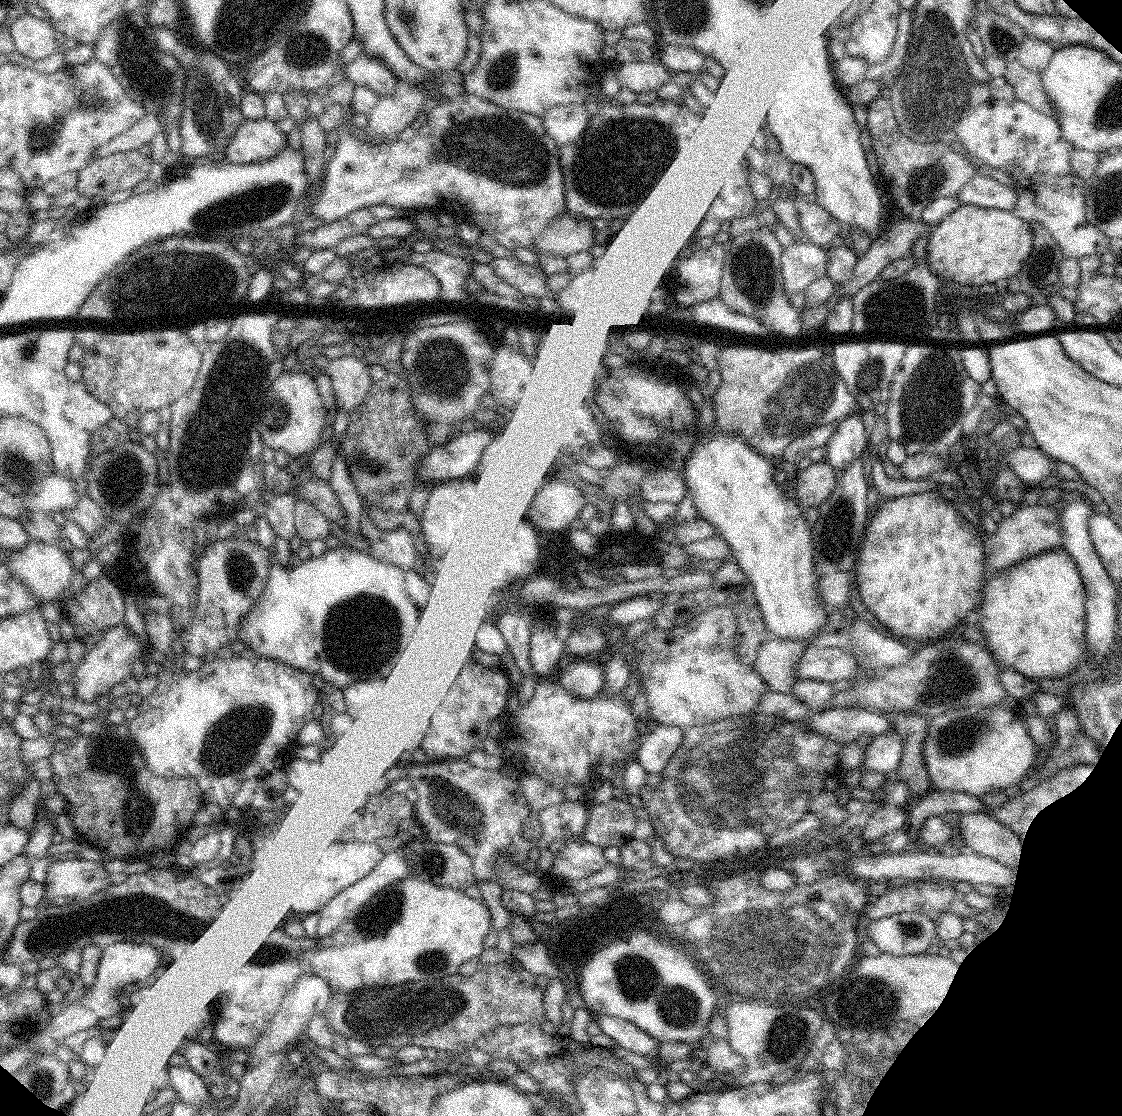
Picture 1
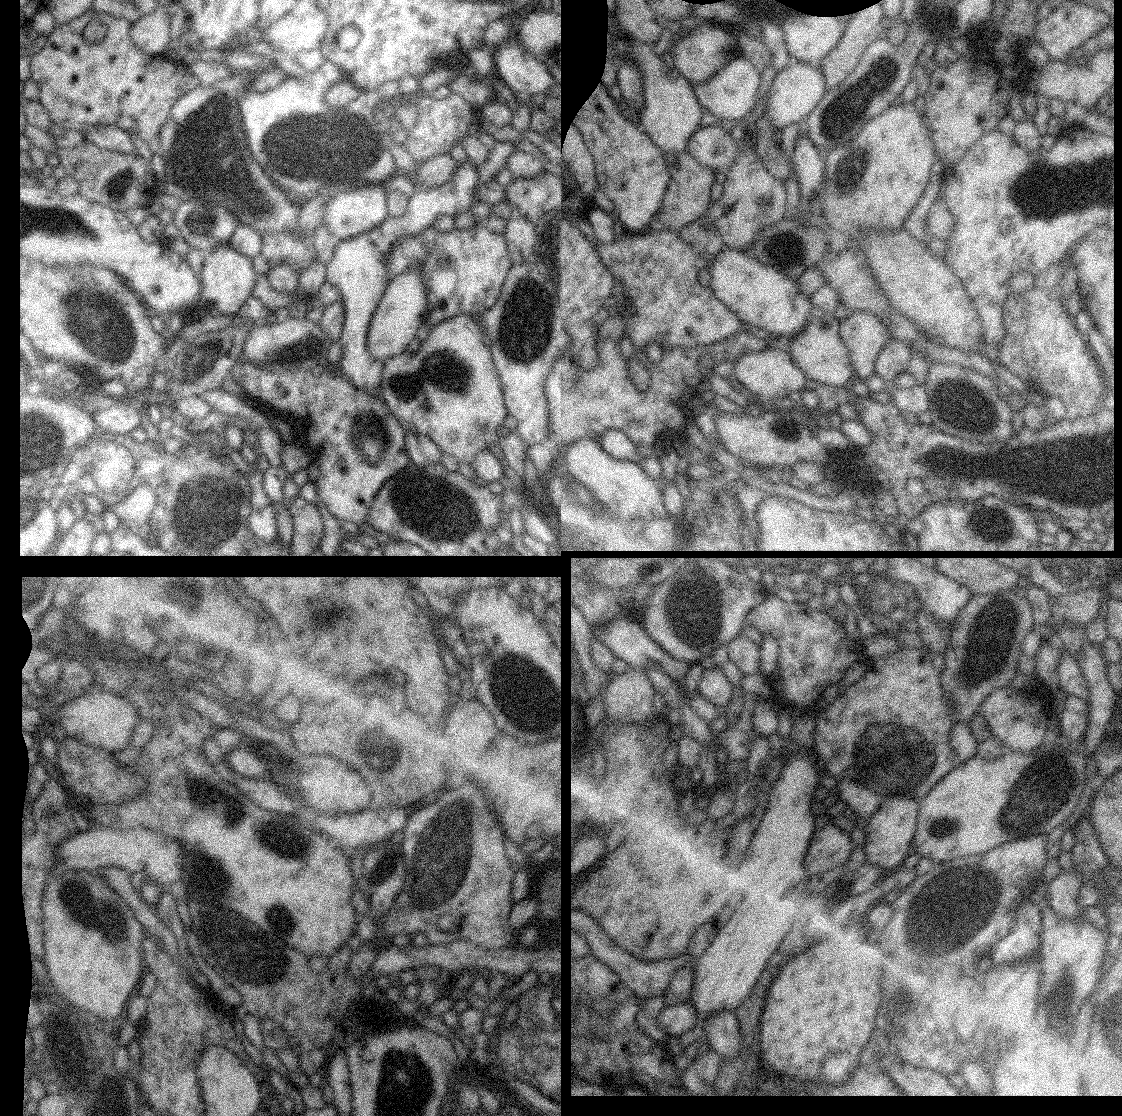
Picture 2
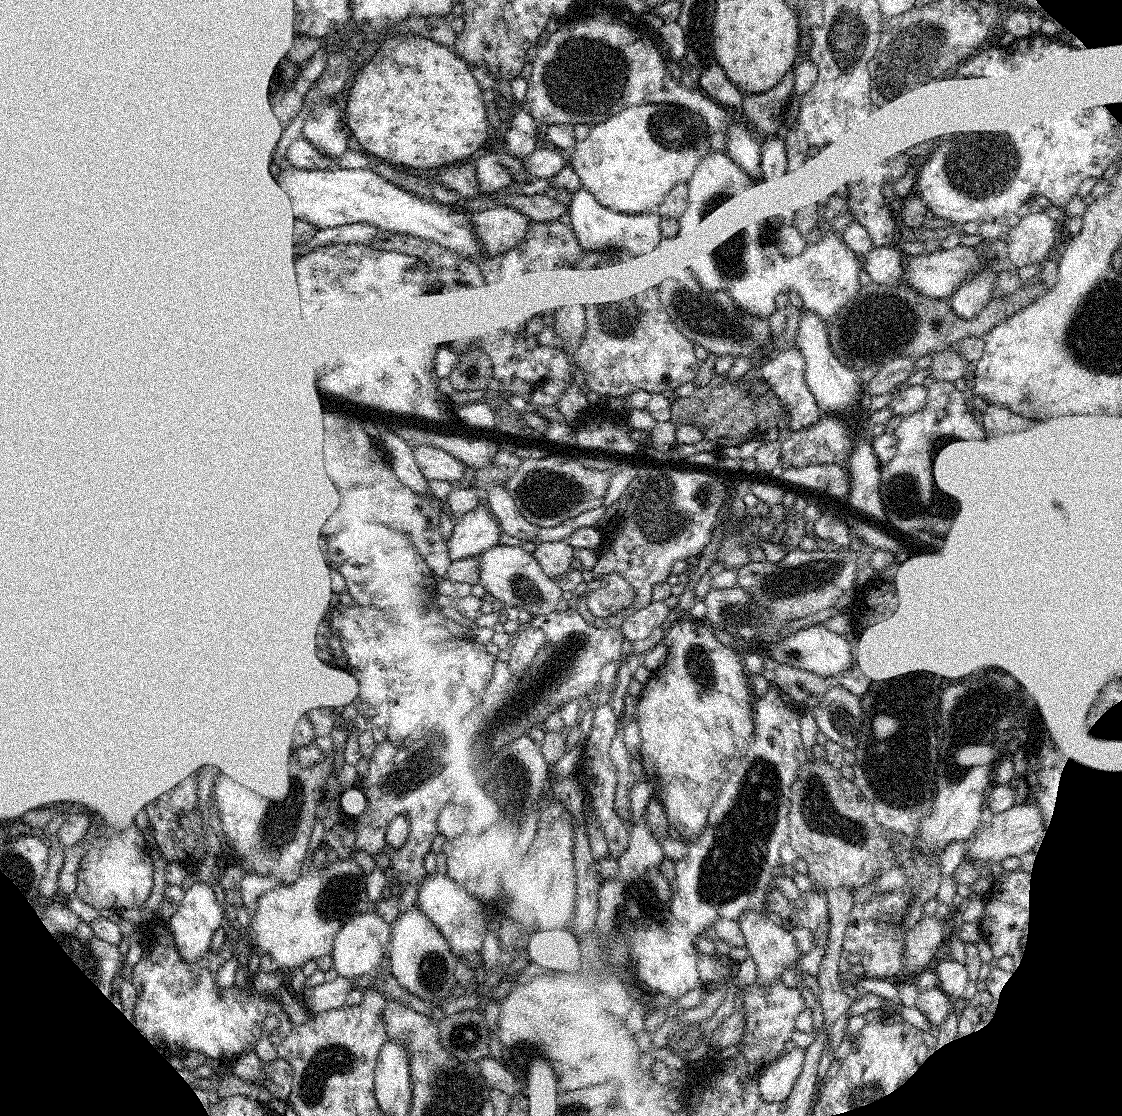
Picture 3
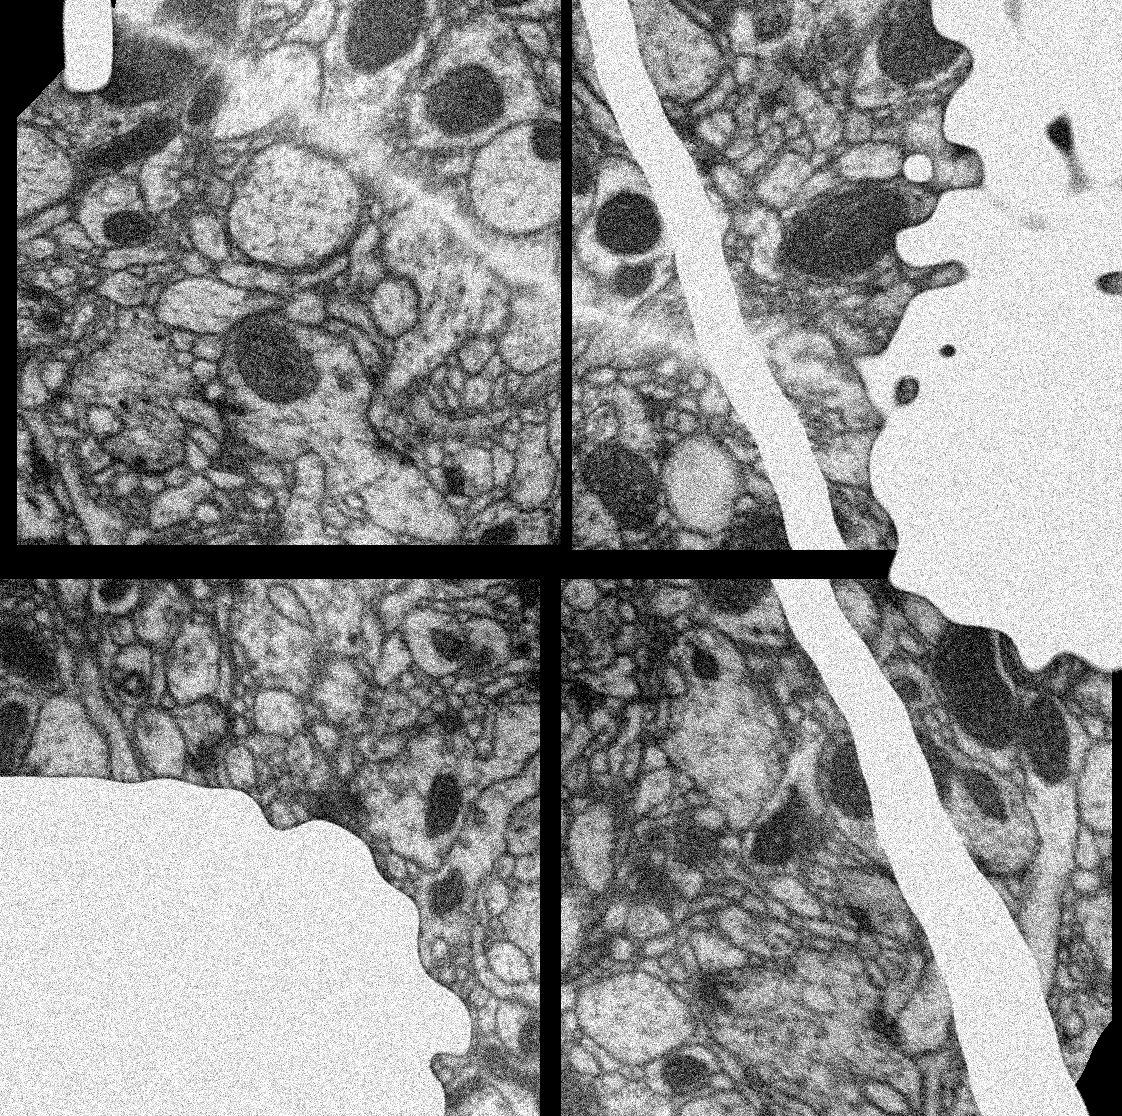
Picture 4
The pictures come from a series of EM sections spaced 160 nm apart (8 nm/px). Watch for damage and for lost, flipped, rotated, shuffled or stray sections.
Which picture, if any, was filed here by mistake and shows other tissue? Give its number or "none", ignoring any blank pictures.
none

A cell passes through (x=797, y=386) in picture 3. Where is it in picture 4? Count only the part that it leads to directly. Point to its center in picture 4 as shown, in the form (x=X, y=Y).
(x=801, y=338)

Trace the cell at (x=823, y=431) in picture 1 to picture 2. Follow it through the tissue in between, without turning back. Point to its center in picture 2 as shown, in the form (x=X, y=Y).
(x=855, y=798)

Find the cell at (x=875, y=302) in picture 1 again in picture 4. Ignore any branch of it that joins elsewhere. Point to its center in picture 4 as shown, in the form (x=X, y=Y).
(x=520, y=180)

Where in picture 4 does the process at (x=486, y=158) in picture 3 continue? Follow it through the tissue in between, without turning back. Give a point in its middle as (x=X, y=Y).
(x=365, y=266)

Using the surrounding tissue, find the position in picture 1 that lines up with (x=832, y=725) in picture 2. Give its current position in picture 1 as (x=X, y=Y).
(x=720, y=443)

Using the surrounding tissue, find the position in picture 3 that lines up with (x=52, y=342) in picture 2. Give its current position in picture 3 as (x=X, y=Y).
(x=657, y=717)

